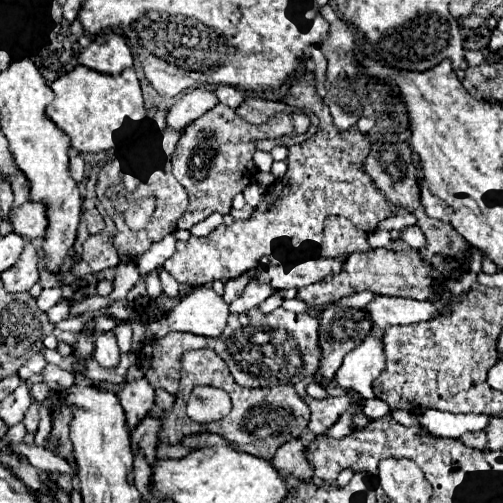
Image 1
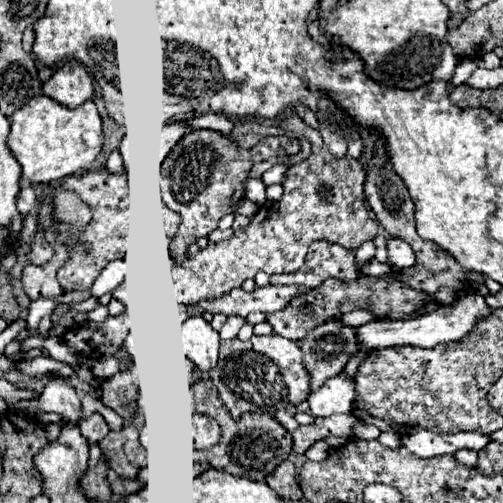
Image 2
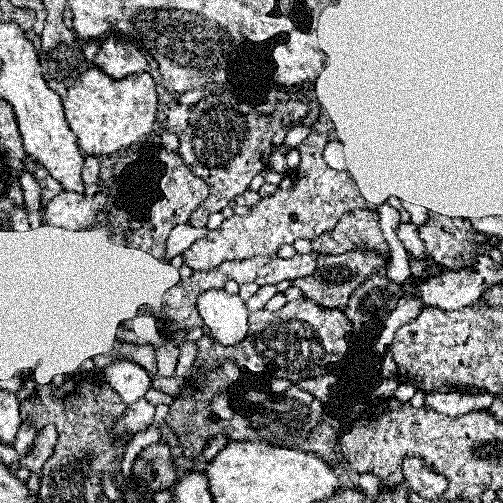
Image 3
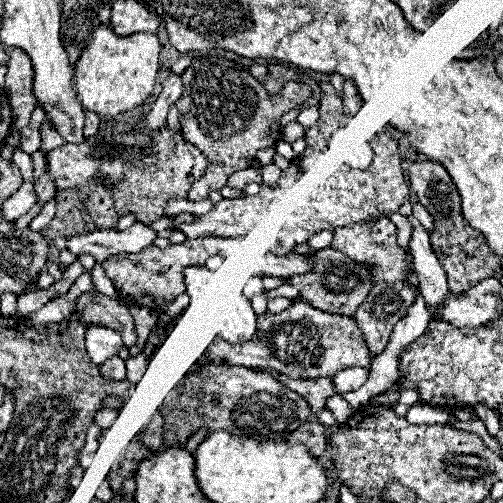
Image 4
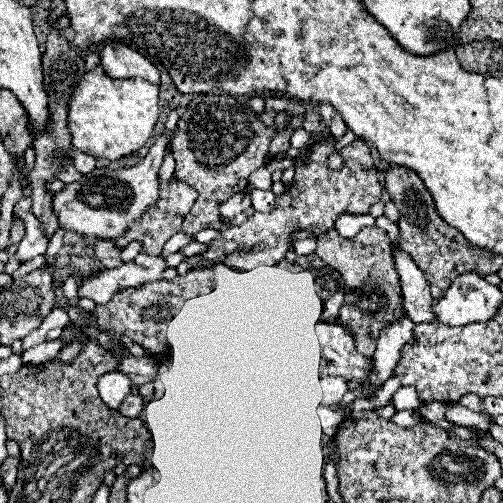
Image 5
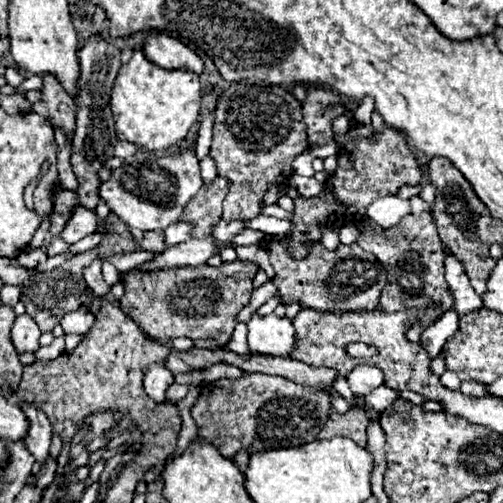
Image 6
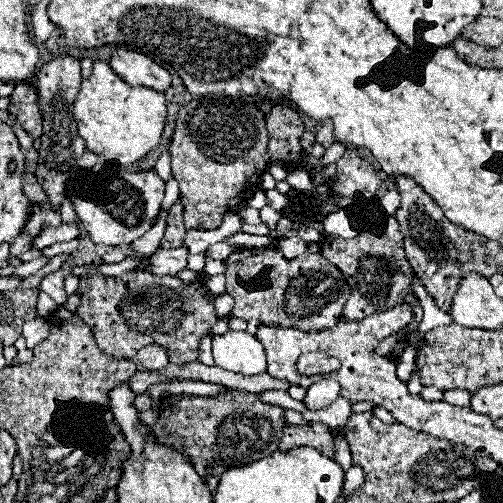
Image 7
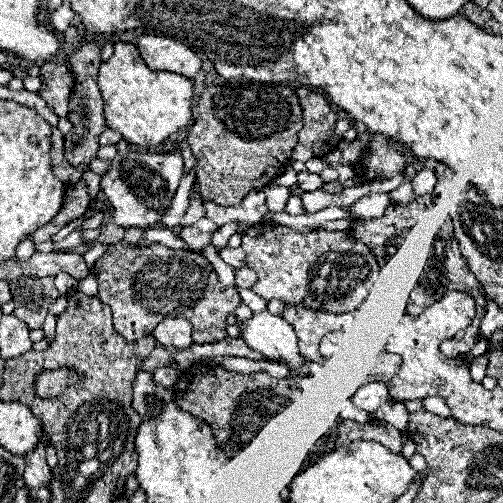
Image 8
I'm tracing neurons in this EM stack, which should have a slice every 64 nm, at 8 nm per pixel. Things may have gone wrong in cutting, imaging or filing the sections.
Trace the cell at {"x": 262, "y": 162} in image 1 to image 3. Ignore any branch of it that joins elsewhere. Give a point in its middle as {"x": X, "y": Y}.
{"x": 278, "y": 161}

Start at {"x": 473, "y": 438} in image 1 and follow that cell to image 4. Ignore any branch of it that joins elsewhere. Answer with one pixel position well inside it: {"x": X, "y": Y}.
{"x": 492, "y": 421}

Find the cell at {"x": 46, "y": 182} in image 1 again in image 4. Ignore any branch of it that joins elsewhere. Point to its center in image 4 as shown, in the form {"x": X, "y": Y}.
{"x": 32, "y": 20}

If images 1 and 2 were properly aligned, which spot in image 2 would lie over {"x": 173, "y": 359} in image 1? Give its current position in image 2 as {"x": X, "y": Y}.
{"x": 124, "y": 388}

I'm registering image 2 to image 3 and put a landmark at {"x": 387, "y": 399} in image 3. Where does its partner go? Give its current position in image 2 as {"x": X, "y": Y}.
{"x": 351, "y": 436}

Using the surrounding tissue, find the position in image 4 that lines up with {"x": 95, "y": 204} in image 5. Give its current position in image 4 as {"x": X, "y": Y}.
{"x": 99, "y": 162}

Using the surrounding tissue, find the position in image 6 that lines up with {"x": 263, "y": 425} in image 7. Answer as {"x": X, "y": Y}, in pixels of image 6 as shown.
{"x": 302, "y": 412}

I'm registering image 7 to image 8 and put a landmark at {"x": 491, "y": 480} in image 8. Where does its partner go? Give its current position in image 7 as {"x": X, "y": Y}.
{"x": 429, "y": 486}

